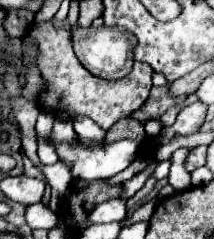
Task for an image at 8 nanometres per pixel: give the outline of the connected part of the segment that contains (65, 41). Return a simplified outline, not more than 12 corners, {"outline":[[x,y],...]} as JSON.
{"outline":[[34,22],[42,76],[38,108],[102,130],[148,98],[152,68],[134,62],[116,82],[92,76],[72,30]]}

